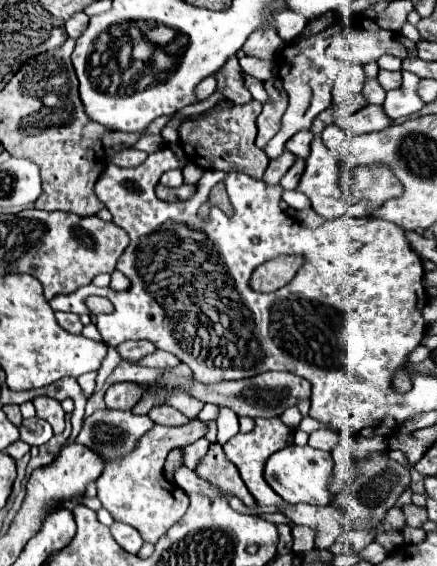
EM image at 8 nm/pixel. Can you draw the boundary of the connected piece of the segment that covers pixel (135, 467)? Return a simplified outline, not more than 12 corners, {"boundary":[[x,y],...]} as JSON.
{"boundary":[[154,426],[96,480],[114,520],[156,540],[188,510],[164,456],[208,432]]}

